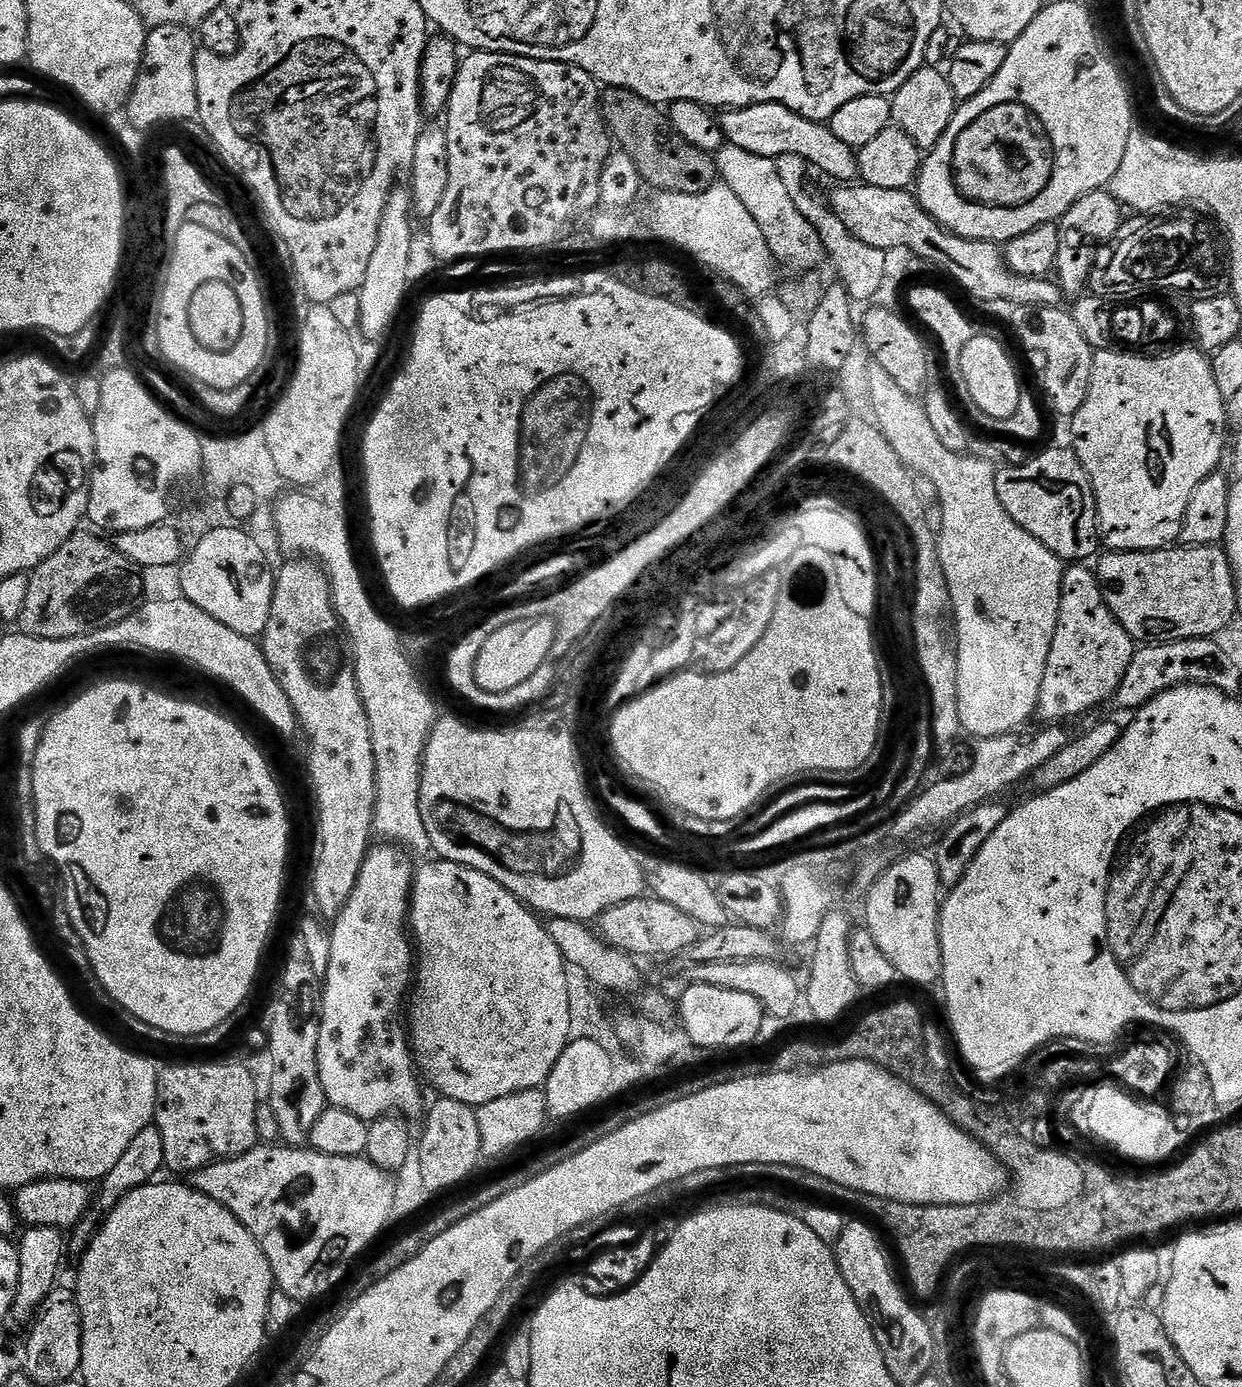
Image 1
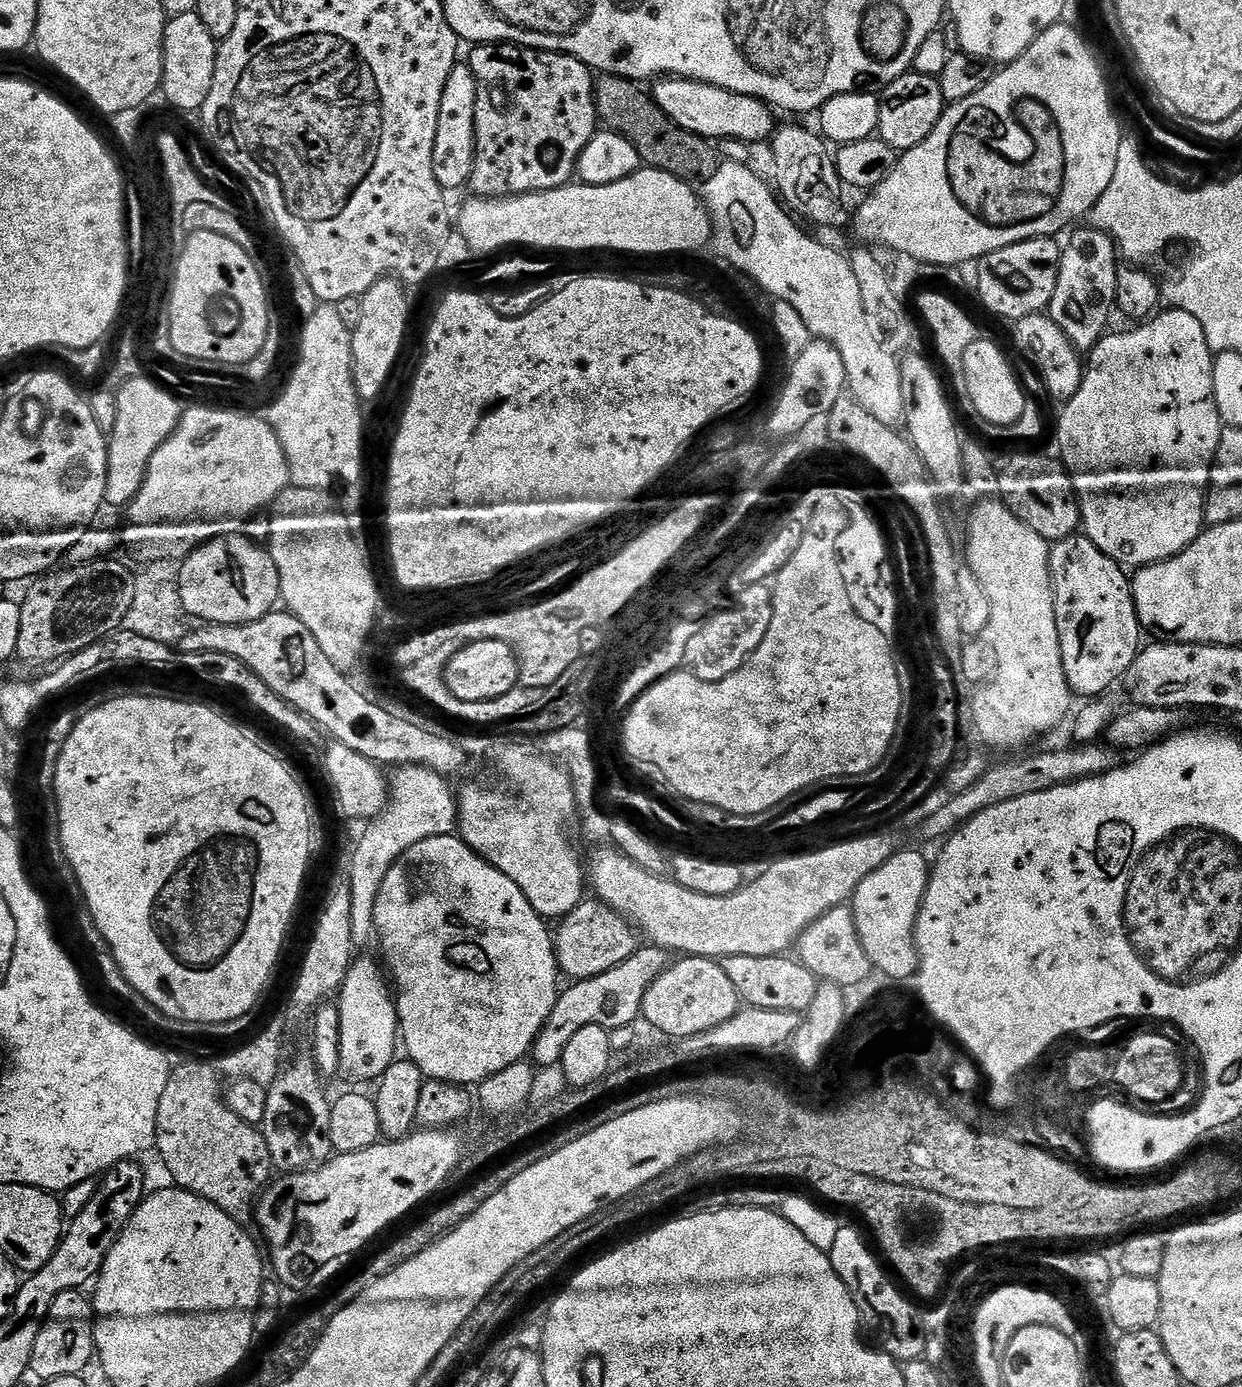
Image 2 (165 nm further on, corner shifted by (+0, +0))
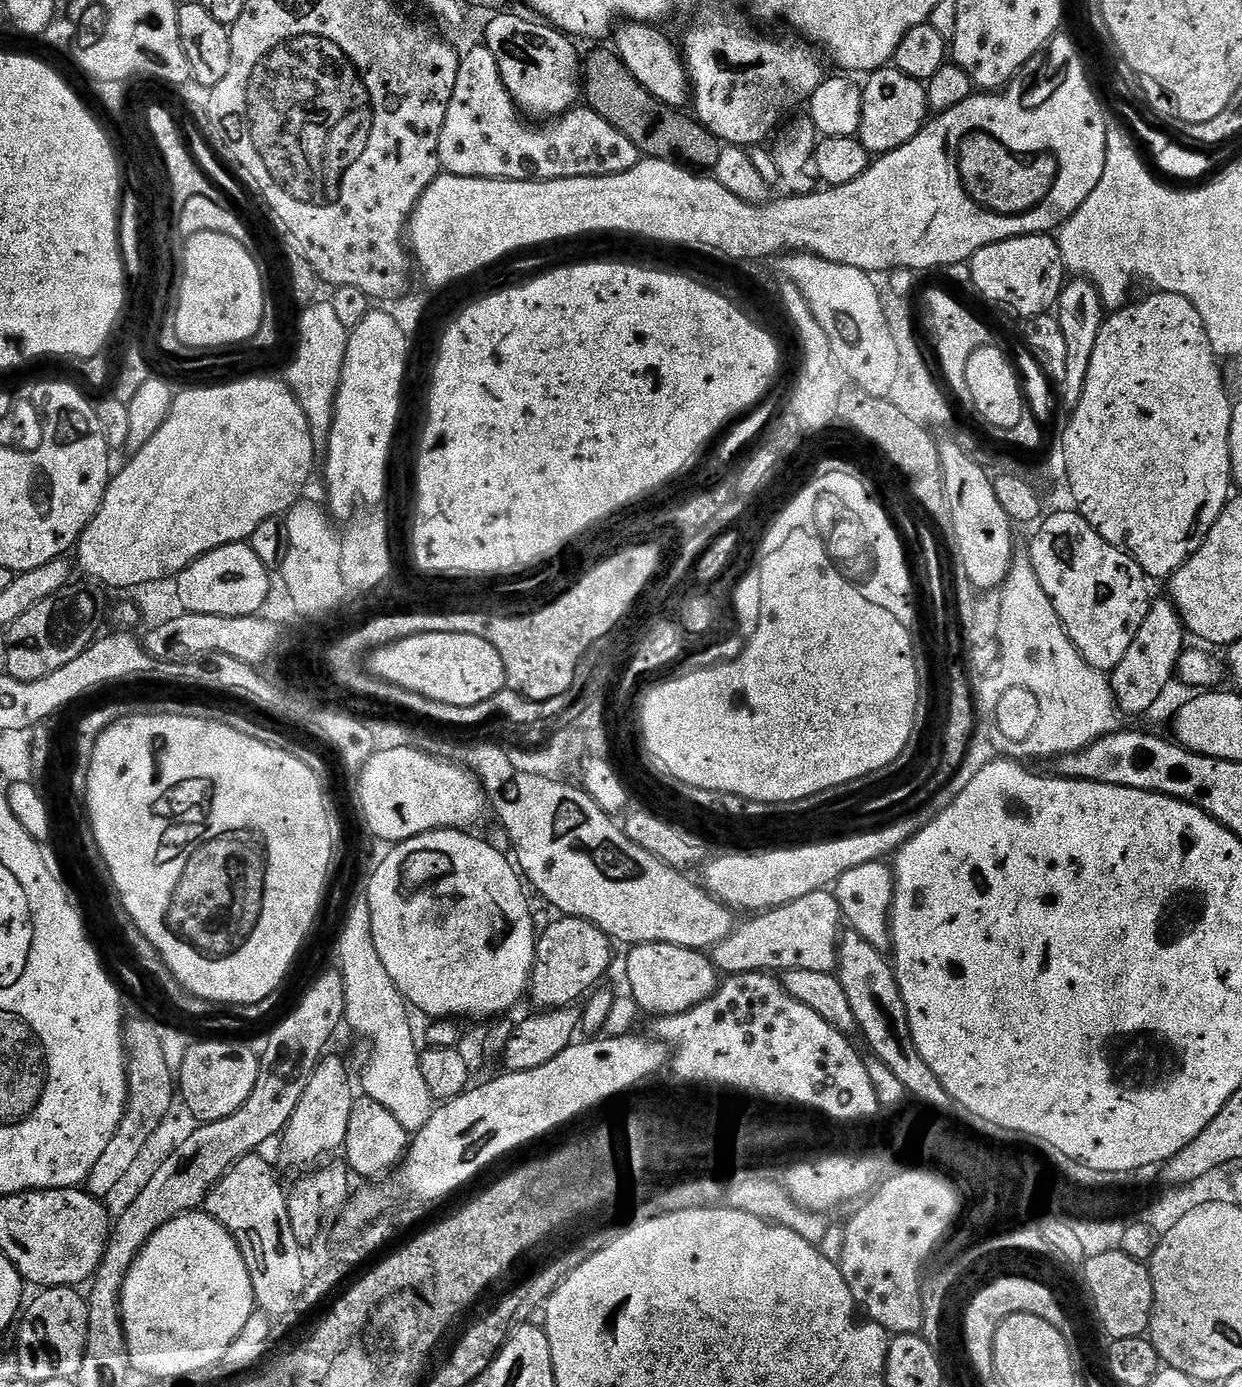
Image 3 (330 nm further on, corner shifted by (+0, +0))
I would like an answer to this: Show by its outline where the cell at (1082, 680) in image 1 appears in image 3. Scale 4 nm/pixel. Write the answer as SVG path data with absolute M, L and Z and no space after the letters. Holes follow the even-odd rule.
M1077 511L1045 515L1036 530L1036 537L1030 546L1030 567L1035 570L1035 576L1042 583L1043 590L1050 598L1067 636L1074 642L1080 656L1088 665L1110 674L1125 658L1126 651L1130 650L1135 635L1142 628L1146 614L1149 613L1152 594L1147 572L1123 548L1115 548L1101 538L1092 529L1090 522L1086 522L1086 518L1082 518Z

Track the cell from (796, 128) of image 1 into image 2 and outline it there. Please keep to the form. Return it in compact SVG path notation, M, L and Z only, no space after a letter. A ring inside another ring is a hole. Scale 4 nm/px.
M679 76L657 79L652 86L650 95L653 102L675 124L682 126L682 130L701 136L703 140L717 142L722 139L740 139L756 146L759 140L767 141L773 135L773 109L758 98L722 90L722 86L710 86L706 82L681 80Z

